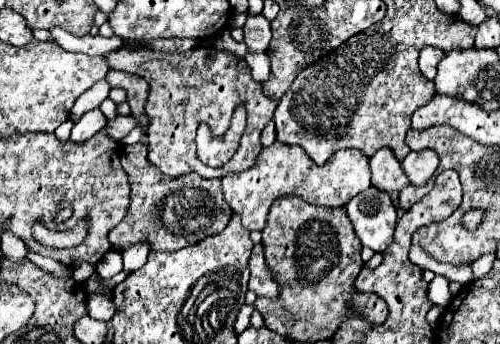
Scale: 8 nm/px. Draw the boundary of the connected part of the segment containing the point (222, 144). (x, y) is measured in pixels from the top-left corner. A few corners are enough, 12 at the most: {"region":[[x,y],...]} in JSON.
{"region":[[235,109],[223,137],[197,135],[199,157],[207,165],[225,165],[239,149],[245,109]]}

